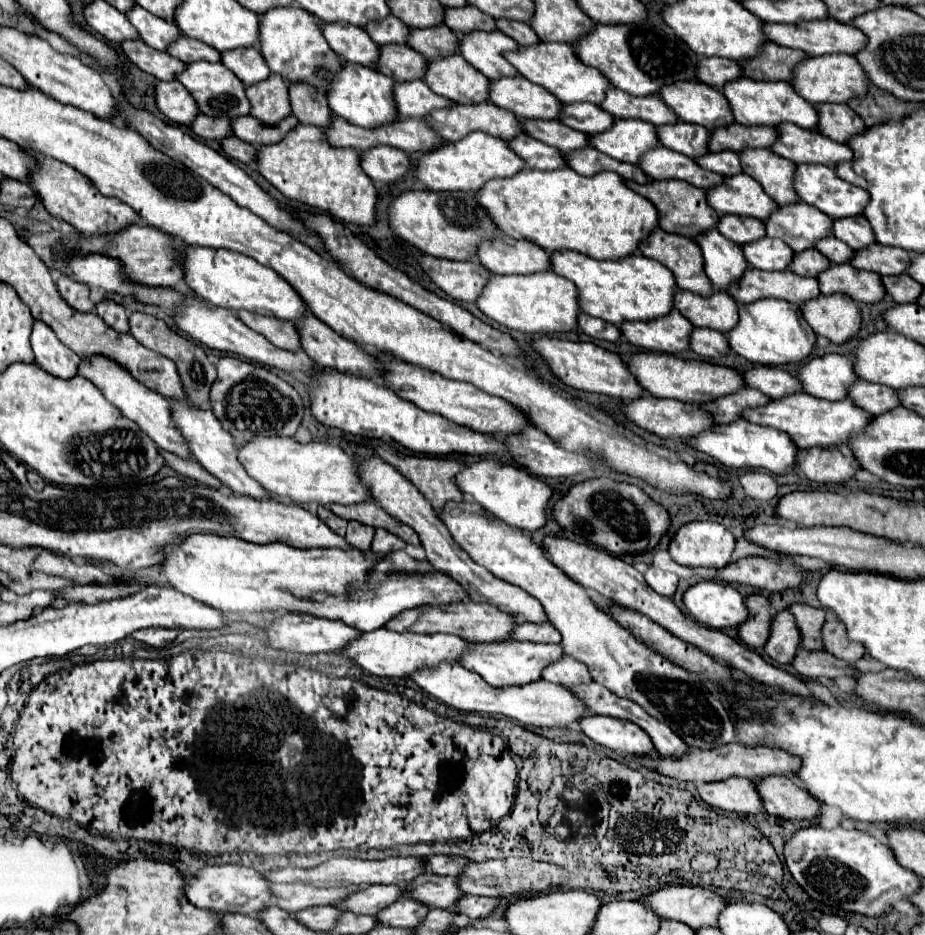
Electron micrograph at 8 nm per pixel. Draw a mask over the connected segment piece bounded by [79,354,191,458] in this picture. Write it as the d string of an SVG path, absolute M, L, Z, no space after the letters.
M93 354L91 358L81 360L79 374L85 376L87 380L91 380L103 392L103 396L113 406L117 406L123 416L133 420L159 448L163 448L167 452L173 452L181 458L191 458L191 452L187 452L187 444L183 444L183 438L179 436L179 432L175 432L175 424L171 424L169 412L167 412L167 400L163 396L159 396L159 392L153 392L147 386L139 384L131 376L131 372L127 372L127 368L123 368L115 360L109 360L103 354Z

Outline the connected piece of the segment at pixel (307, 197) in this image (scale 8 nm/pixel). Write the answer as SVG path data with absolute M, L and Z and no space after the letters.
M299 124L293 132L287 134L285 140L273 146L259 148L257 156L257 170L289 200L299 200L307 206L319 208L329 212L331 216L359 226L373 226L375 224L375 204L377 204L377 188L373 180L361 168L361 156L357 150L351 148L335 148L327 142L327 136L321 128L313 128L307 124Z

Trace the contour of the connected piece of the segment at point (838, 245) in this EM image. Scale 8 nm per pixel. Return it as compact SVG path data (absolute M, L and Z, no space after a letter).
M829 236L827 240L819 240L817 248L819 248L819 252L821 252L823 256L827 256L833 264L847 264L847 262L851 262L851 258L855 256L855 250L851 250L845 242L837 240L835 236Z

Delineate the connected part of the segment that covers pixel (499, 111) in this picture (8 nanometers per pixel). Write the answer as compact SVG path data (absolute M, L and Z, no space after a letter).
M489 102L487 104L469 104L469 106L455 104L447 110L435 110L431 116L425 116L425 118L427 118L427 124L431 128L435 128L449 142L457 142L475 130L483 130L483 132L497 136L497 138L503 138L503 140L513 140L519 134L523 134L523 126L519 124L519 118L513 112L507 112L505 108L499 108L499 106L489 104Z

